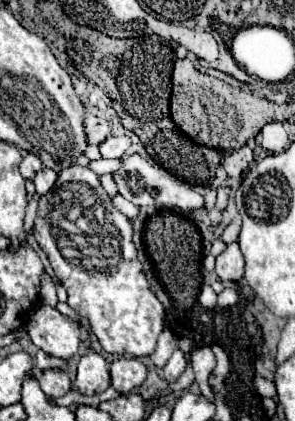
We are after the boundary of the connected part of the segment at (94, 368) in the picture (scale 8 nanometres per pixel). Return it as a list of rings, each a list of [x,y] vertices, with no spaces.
[[[86,353],[78,363],[76,387],[82,395],[98,395],[110,387],[108,361],[98,353]]]

